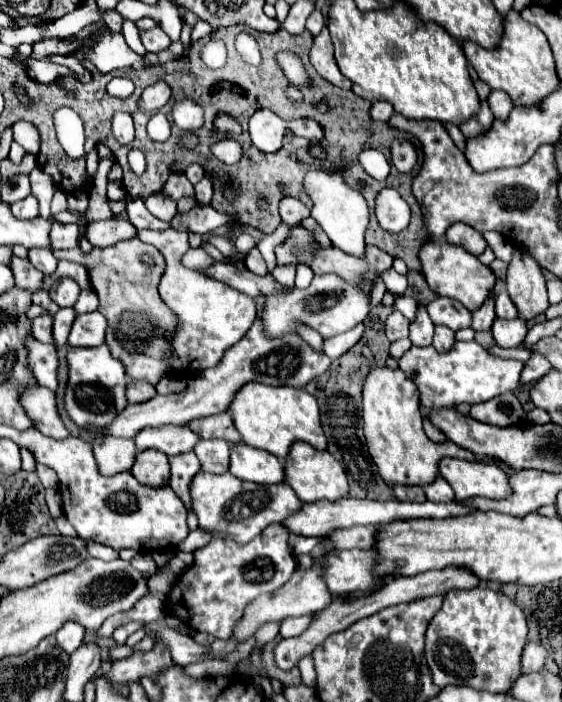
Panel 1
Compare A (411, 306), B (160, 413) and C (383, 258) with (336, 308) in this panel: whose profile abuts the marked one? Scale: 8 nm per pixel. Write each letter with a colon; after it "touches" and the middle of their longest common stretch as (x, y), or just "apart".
A: apart
B: touches (271, 336)
C: touches (344, 280)

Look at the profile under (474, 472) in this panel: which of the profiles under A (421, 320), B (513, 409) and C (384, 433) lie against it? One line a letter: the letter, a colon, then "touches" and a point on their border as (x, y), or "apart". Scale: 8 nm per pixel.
A: apart
B: apart
C: touches (453, 457)

